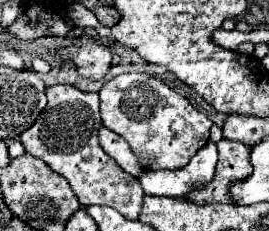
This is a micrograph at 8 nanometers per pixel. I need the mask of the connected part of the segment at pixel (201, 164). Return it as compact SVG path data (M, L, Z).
M209 141L205 147L189 161L185 169L145 170L139 183L146 195L185 197L189 191L209 185L215 179L218 162L216 144Z

